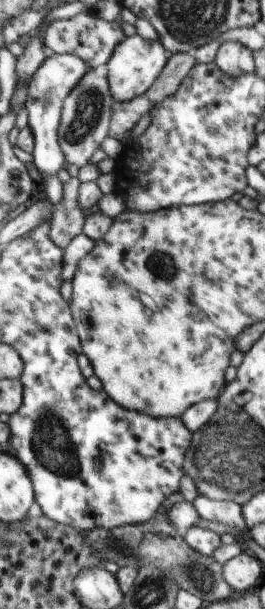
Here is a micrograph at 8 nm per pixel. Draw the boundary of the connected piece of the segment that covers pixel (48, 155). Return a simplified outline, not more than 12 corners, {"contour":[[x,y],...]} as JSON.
{"contour":[[49,53],[24,107],[44,181],[68,165],[58,141],[63,103],[88,64]]}

